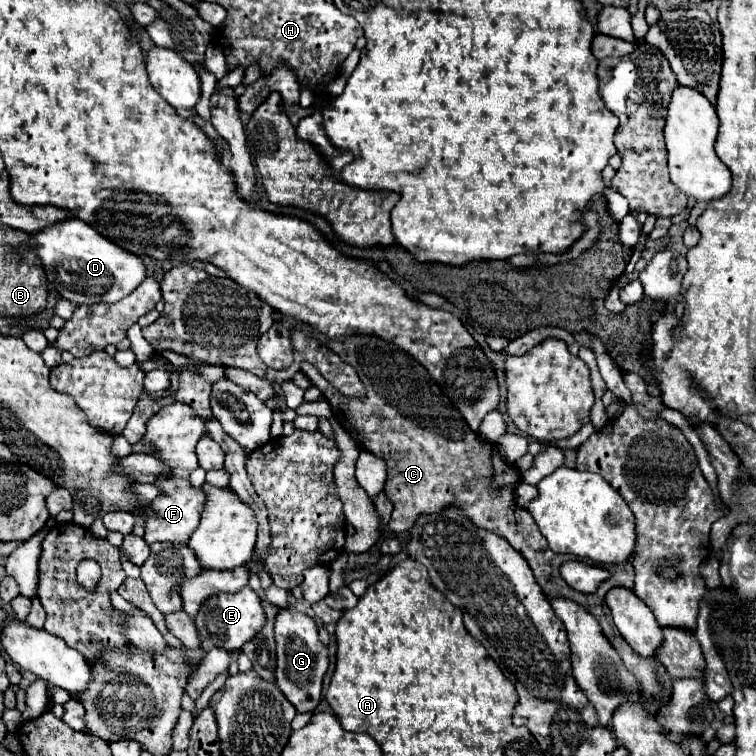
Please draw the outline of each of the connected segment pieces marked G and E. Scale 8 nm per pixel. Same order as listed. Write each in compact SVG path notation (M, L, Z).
M284 608L276 616L274 634L276 634L276 672L274 672L276 686L296 706L298 712L314 712L316 706L320 704L324 674L328 672L330 666L330 654L318 636L316 620L304 612Z
M244 586L238 592L218 592L204 600L194 622L204 646L232 652L240 650L244 642L252 640L254 634L260 632L260 626L264 626L264 608L260 604L258 594L250 586Z

